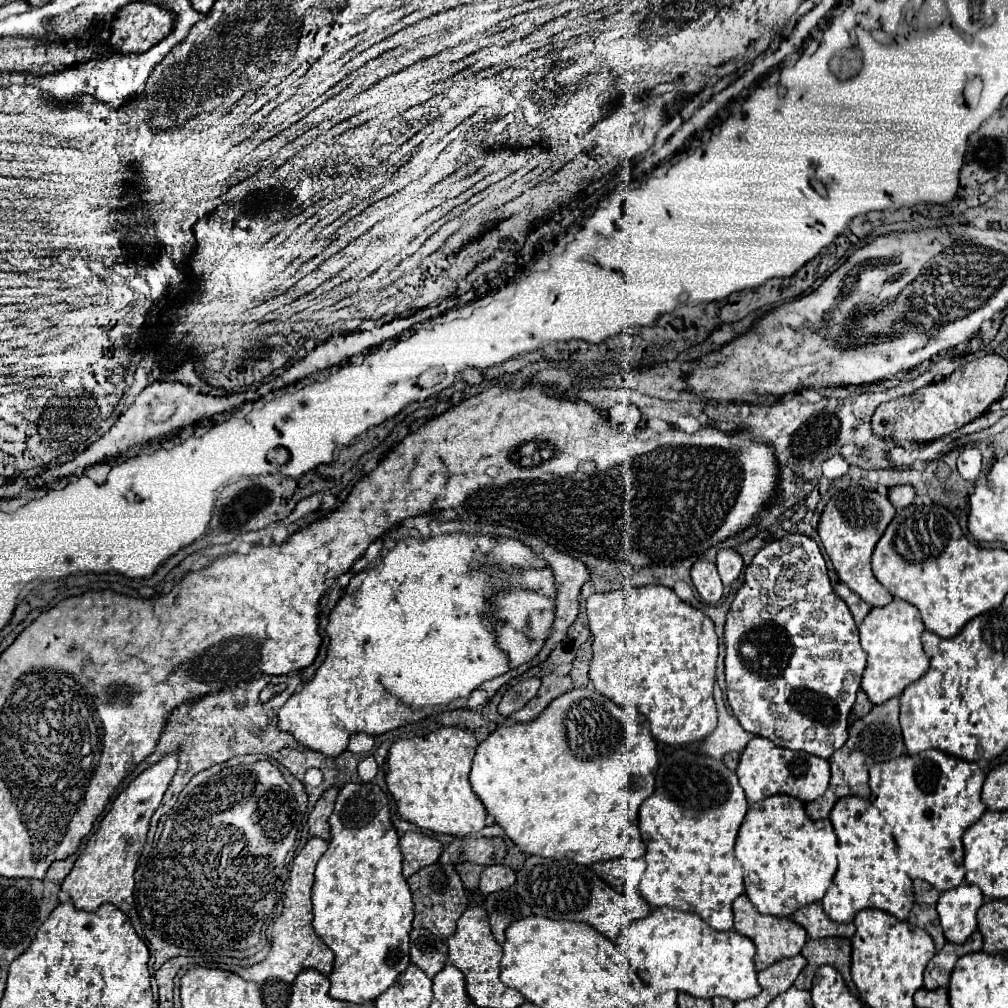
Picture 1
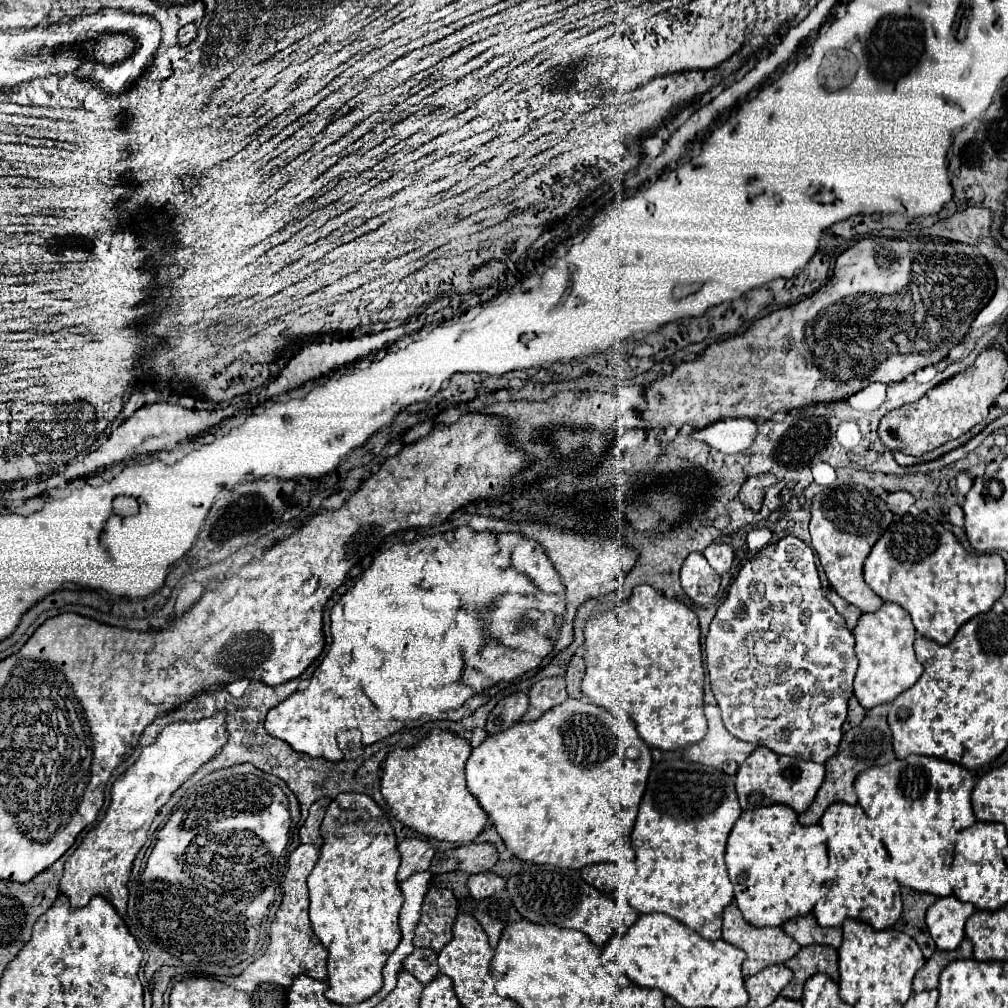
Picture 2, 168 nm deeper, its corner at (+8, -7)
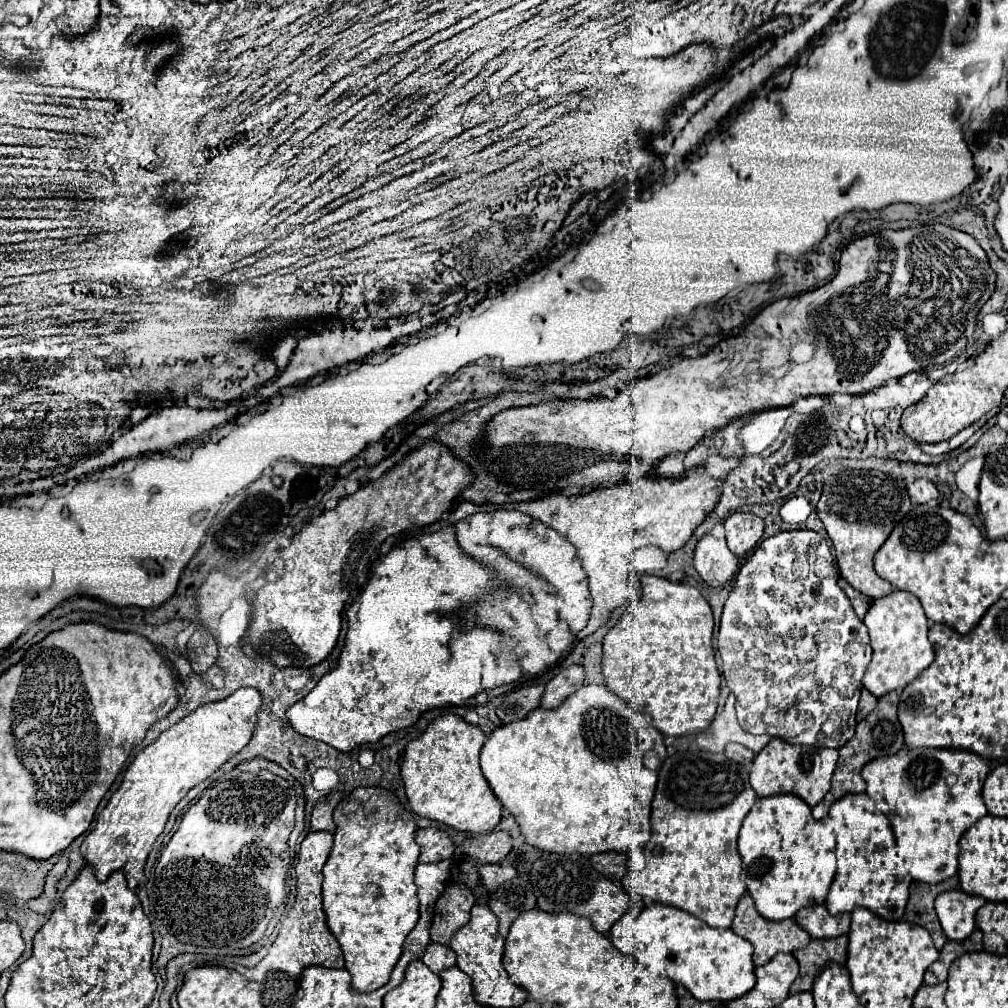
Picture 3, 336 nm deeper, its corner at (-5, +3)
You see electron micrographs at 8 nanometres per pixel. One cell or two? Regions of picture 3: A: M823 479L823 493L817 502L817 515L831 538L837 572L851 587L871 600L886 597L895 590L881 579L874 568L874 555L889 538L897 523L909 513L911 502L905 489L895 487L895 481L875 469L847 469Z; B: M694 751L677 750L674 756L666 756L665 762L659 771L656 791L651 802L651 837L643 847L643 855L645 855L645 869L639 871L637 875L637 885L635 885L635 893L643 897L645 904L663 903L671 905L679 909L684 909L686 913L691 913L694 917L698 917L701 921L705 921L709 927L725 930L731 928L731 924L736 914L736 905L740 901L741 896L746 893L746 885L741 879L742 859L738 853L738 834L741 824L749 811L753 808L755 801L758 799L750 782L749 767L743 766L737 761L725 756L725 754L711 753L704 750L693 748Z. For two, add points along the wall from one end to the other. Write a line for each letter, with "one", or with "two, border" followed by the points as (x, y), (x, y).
A: one
B: one

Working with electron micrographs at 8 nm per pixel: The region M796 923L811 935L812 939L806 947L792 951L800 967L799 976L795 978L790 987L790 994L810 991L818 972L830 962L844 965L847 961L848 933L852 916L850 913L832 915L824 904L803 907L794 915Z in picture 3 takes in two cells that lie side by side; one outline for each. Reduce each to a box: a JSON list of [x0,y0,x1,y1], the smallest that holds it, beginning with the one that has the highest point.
[[794,904,850,939],[790,934,848,994]]

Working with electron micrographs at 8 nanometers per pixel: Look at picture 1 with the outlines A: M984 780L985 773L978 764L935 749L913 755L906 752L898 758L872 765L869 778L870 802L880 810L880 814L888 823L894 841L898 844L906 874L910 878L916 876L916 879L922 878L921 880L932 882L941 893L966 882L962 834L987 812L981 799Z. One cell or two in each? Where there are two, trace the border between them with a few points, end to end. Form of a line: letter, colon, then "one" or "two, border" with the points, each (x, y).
A: one

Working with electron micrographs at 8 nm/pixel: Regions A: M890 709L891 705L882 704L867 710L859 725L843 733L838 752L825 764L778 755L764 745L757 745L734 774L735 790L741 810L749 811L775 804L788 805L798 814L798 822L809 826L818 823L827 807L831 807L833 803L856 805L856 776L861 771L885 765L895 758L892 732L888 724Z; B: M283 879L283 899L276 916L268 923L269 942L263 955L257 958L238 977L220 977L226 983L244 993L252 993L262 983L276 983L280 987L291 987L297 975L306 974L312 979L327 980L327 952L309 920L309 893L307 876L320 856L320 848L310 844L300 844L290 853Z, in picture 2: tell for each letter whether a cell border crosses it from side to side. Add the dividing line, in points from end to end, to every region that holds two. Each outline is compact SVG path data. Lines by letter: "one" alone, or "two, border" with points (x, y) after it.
A: two, border (825, 764), (824, 778), (814, 795), (813, 801), (798, 814)
B: one

